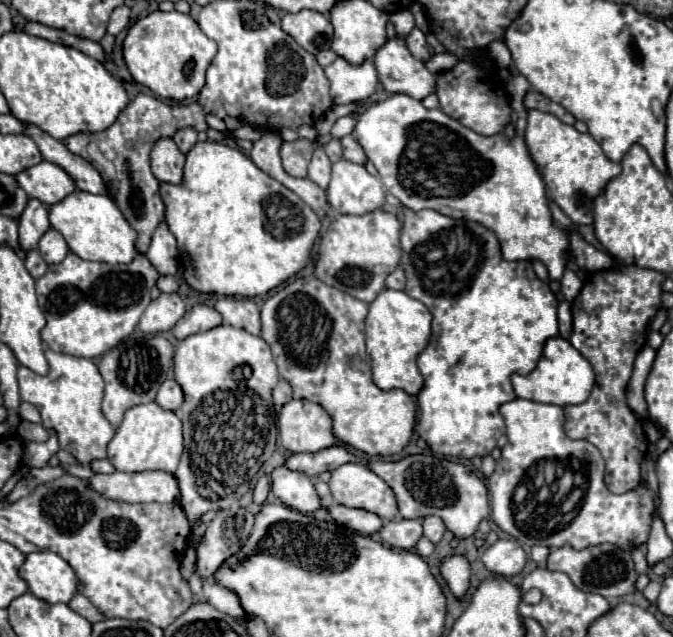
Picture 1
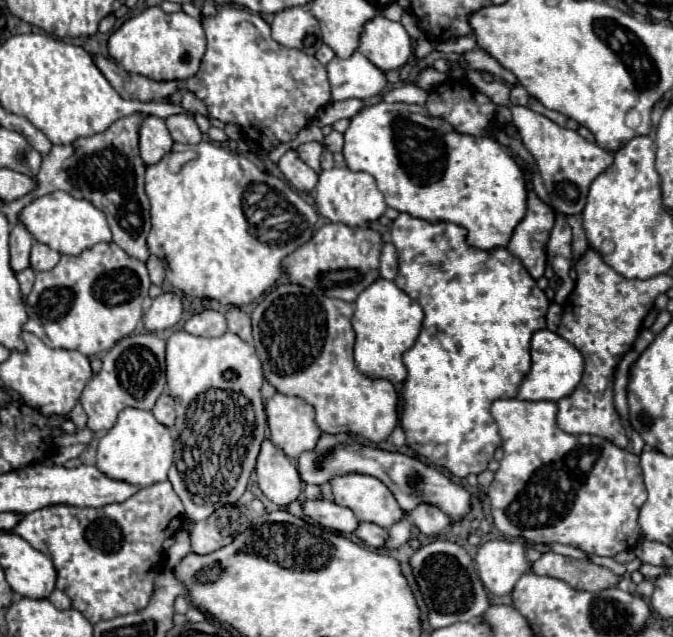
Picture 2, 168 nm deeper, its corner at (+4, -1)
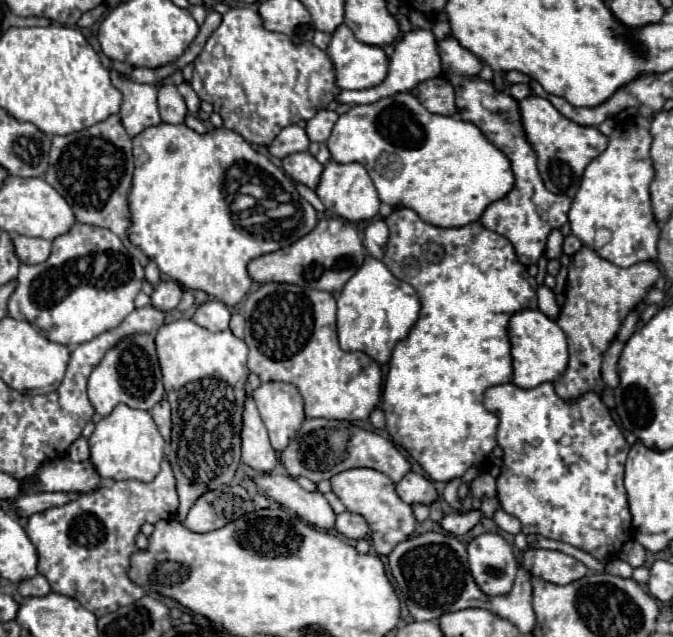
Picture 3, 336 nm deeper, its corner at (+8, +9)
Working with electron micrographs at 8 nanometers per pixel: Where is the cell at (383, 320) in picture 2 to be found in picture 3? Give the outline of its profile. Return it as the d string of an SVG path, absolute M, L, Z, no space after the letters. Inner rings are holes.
M366 258L338 296L338 338L346 352L364 352L378 364L388 364L394 344L404 340L418 320L420 300L410 284L398 280L380 260Z

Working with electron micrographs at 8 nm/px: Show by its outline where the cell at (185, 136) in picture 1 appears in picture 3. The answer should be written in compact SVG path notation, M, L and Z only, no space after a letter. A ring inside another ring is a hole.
M162 84L158 88L158 110L166 124L184 124L188 110L174 84Z

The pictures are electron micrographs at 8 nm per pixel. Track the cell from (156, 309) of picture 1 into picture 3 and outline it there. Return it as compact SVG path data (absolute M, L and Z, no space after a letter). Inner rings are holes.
M164 280L160 282L152 296L150 296L150 304L156 308L156 310L162 310L162 312L168 312L168 310L174 310L178 306L182 298L182 290L178 286L178 282L174 280Z

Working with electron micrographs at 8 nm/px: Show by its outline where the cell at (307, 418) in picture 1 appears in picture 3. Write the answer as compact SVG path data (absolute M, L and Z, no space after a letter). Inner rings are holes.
M266 382L252 394L258 412L268 428L274 450L282 452L306 420L304 400L294 384Z

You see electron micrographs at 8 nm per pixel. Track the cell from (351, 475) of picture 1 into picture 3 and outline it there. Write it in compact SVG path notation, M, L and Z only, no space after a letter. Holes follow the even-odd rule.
M352 468L332 476L330 482L332 482L332 492L342 500L346 510L362 514L368 520L370 528L374 530L372 546L376 554L388 556L398 542L406 540L414 532L416 518L412 514L412 506L400 500L394 482L386 474L372 468Z

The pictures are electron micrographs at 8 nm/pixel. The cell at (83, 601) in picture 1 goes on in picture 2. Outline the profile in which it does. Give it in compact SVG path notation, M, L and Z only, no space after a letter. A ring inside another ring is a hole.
M54 590L50 596L48 596L48 600L56 606L56 608L60 608L60 610L66 610L66 608L72 608L72 604L70 604L70 598L62 592L62 590Z

